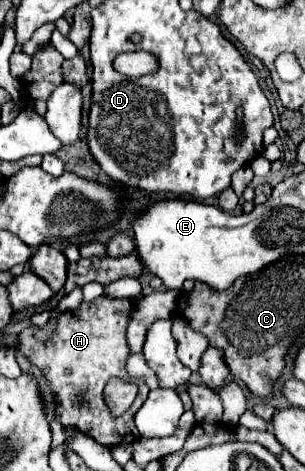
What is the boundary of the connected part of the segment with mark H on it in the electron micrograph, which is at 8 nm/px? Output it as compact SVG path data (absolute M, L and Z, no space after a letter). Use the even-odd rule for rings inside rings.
M101 295L91 303L83 301L75 311L61 313L53 341L49 343L39 343L33 339L35 327L19 333L23 355L27 355L31 363L43 369L49 385L57 393L55 411L61 415L63 427L71 425L107 447L129 445L139 439L134 417L150 390L143 380L132 378L127 373L127 359L131 355L131 349L127 345L127 325L135 309L137 307L131 299L113 299ZM109 377L121 377L139 387L135 401L121 417L113 417L103 401L103 389Z

